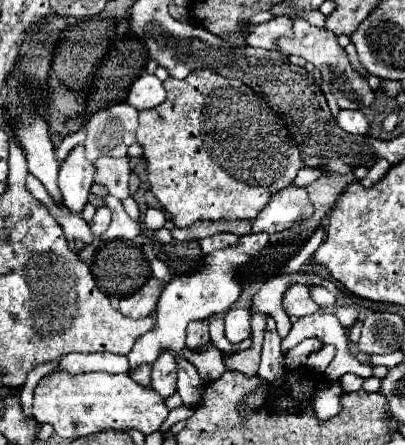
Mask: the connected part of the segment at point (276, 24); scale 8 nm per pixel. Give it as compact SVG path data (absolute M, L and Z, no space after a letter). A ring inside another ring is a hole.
M274 17L260 25L250 25L246 35L246 45L250 47L262 47L262 49L274 49L276 39L282 35L290 35L292 31L292 19L290 17Z

